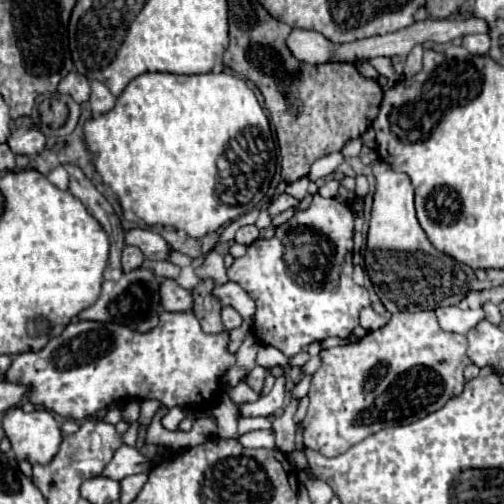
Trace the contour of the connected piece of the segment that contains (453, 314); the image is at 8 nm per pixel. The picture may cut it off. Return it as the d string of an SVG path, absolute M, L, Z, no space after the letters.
M447 306L435 310L439 326L447 332L457 332L457 334L467 334L473 326L477 326L481 320L485 320L485 312L479 310L461 310L457 306Z

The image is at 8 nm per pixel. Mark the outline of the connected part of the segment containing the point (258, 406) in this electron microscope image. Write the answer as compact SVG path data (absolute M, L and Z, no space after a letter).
M279 376L269 394L261 396L257 402L239 405L239 418L271 416L275 410L283 408L283 400L285 400L285 376Z

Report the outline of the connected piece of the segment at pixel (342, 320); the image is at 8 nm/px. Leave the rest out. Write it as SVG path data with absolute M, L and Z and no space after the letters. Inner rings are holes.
M315 194L311 206L305 212L297 210L287 224L275 230L273 238L255 240L247 248L245 256L235 258L233 266L227 270L227 276L231 282L245 288L257 304L253 332L261 344L271 344L279 348L285 356L293 356L301 352L303 346L309 346L311 342L321 342L331 336L345 338L359 324L361 308L369 306L371 302L367 290L357 286L351 278L353 276L353 262L351 262L353 222L355 218L349 204L337 202L335 198L321 198L319 194Z

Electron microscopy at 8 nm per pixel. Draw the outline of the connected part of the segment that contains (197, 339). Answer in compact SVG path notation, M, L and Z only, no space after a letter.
M161 312L159 324L149 332L135 332L129 326L115 322L77 322L69 324L59 336L51 338L39 352L23 352L13 358L7 372L7 380L29 384L33 390L29 400L35 406L51 410L67 420L85 420L107 404L117 400L159 400L165 408L189 408L209 410L221 396L221 380L227 370L233 368L235 356L227 350L229 332L205 334L193 314L187 312Z

